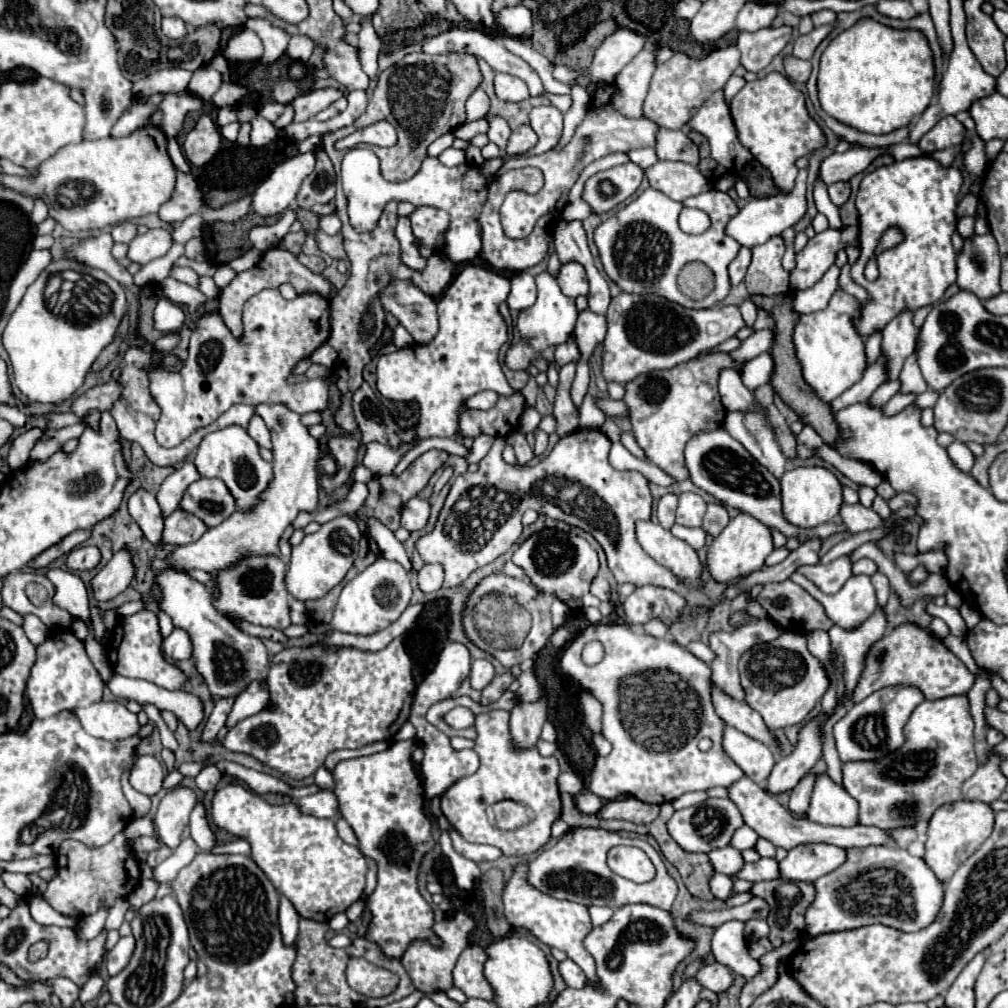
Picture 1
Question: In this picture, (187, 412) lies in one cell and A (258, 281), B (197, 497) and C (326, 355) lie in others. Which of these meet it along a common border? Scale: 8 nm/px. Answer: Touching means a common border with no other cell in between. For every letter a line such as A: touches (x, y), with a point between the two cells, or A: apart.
A: touches (241, 313)
B: apart
C: touches (318, 347)

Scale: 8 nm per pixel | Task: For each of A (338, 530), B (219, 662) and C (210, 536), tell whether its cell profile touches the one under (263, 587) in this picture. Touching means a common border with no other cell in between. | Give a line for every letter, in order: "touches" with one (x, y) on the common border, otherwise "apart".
A: touches (285, 583)
B: touches (221, 614)
C: touches (247, 556)

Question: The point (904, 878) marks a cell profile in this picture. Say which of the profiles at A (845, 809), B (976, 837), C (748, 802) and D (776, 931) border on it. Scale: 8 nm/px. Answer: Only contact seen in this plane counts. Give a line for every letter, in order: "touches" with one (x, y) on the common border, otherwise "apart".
A: apart
B: touches (933, 872)
C: touches (868, 846)
D: touches (807, 908)

